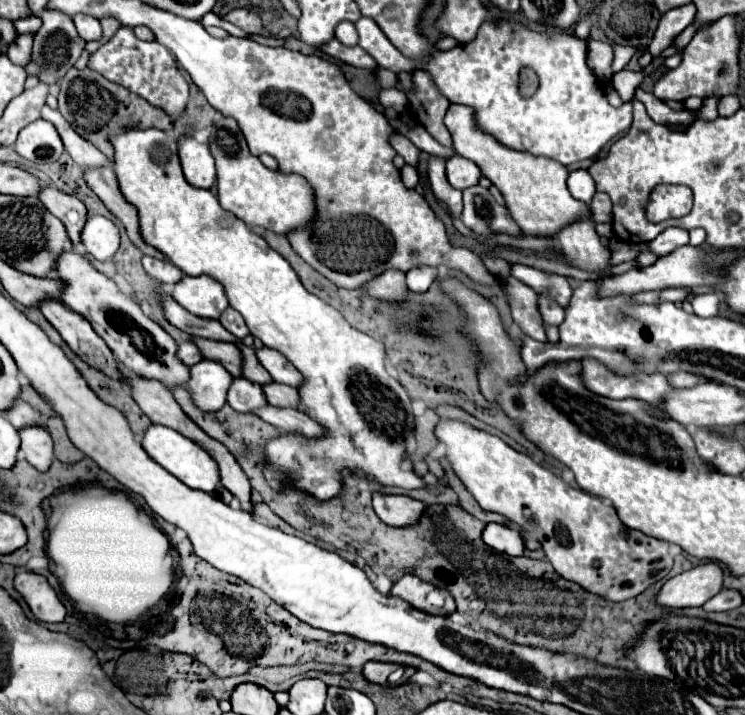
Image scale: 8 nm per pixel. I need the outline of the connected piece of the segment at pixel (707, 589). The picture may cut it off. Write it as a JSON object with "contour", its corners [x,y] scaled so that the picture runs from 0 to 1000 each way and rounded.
{"contour":[[[942,789],[899,808],[883,828],[883,845],[894,850],[932,850],[969,825],[969,797],[964,789]]]}

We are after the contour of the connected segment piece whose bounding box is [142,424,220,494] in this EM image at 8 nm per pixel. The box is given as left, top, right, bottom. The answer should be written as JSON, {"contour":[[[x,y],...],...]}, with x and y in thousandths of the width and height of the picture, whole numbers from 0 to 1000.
{"contour":[[[204,593],[196,601],[196,607],[191,610],[191,624],[193,624],[193,629],[199,632],[199,638],[207,646],[212,646],[228,663],[234,663],[252,683],[263,683],[263,685],[271,685],[271,688],[279,688],[279,691],[287,691],[295,683],[293,649],[266,621],[260,621],[258,615],[236,607],[231,599],[223,599],[223,596],[215,596],[215,593]]]}

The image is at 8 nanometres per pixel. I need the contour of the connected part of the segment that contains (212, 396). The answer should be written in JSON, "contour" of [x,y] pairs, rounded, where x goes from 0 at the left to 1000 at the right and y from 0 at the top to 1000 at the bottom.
{"contour":[[[268,503],[255,515],[252,548],[263,571],[274,576],[293,576],[303,565],[303,548],[311,537],[311,526],[285,503]]]}

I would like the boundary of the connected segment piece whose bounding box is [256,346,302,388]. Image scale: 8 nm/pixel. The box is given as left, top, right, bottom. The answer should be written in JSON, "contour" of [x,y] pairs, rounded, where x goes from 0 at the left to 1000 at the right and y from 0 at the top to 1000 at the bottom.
{"contour":[[[352,484],[349,490],[344,490],[344,501],[362,520],[368,534],[387,537],[387,540],[395,540],[395,543],[403,540],[403,534],[405,534],[403,520],[384,503],[384,498],[379,492]]]}

